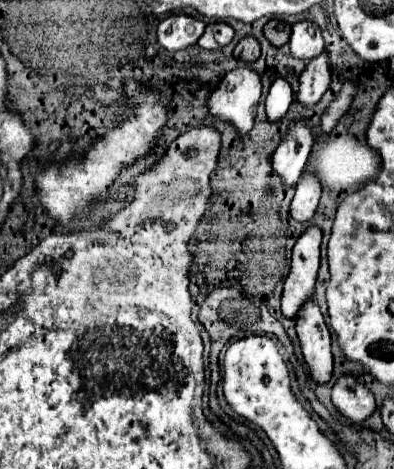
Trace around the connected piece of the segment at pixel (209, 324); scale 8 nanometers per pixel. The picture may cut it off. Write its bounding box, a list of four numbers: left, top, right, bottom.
[198,287,286,379]

